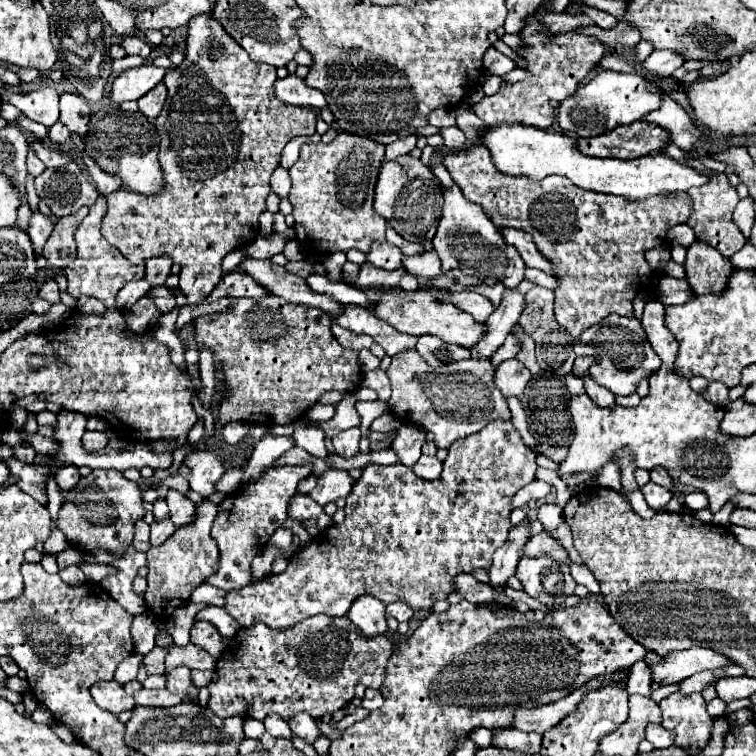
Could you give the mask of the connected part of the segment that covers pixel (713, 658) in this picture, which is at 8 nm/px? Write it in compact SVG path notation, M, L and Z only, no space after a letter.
M690 648L664 656L664 662L656 666L656 670L652 670L652 678L660 684L676 684L690 678L692 674L704 670L718 670L730 664L734 664L730 658L710 648Z

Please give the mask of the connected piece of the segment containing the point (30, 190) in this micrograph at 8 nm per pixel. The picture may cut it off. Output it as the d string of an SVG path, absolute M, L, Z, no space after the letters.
M29 175L27 177L26 191L27 191L27 201L28 201L28 204L31 208L32 212L39 211L38 204L40 201L40 198L38 197L36 190L35 190L33 176Z

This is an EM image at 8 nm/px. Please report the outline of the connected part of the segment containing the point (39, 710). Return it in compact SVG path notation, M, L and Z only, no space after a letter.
M39 705L33 712L31 719L36 723L51 724L53 716L51 712L43 705Z

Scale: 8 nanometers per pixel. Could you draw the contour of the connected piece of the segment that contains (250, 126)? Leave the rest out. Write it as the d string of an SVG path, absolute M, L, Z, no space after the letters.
M200 16L194 18L188 24L188 36L186 36L186 60L178 66L178 68L170 68L164 84L168 86L168 100L164 104L164 110L160 112L160 116L156 118L156 130L160 134L160 166L162 166L162 180L164 180L164 188L158 194L136 194L130 192L126 188L118 188L114 194L108 196L108 214L102 222L102 236L116 246L130 262L142 262L146 258L158 256L158 254L168 254L174 262L178 262L182 266L180 270L180 292L190 300L188 304L198 304L202 302L218 284L218 280L222 278L222 258L236 250L236 248L244 248L248 246L256 236L258 236L258 216L266 210L266 196L270 194L270 176L272 172L278 168L280 164L280 154L284 150L284 146L294 138L294 136L310 136L316 132L316 116L314 110L310 108L300 108L300 106L290 106L280 102L274 94L272 94L272 84L276 82L276 68L268 66L268 64L258 64L252 62L250 56L246 54L246 50L236 44L236 40L232 40L224 28L212 20L212 16Z

